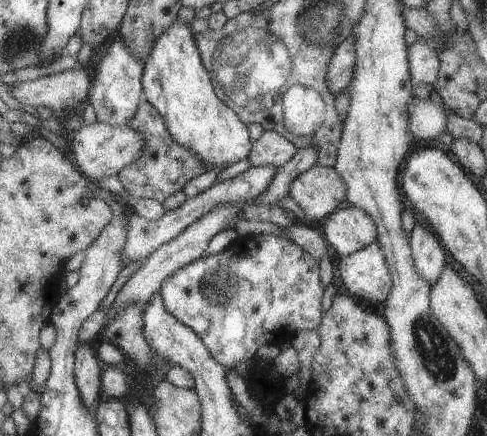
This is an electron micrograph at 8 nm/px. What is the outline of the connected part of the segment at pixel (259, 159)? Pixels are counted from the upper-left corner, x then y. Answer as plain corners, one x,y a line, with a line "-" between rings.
267,131
252,143
248,156
251,166
278,168
296,152
296,147
277,132

